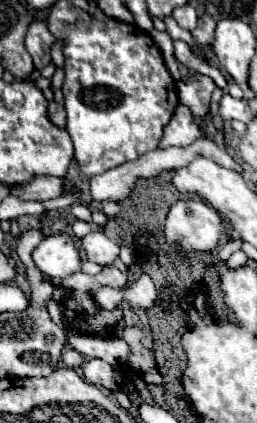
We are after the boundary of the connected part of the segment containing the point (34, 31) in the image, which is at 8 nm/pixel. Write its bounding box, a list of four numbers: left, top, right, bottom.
[26,21,56,69]

